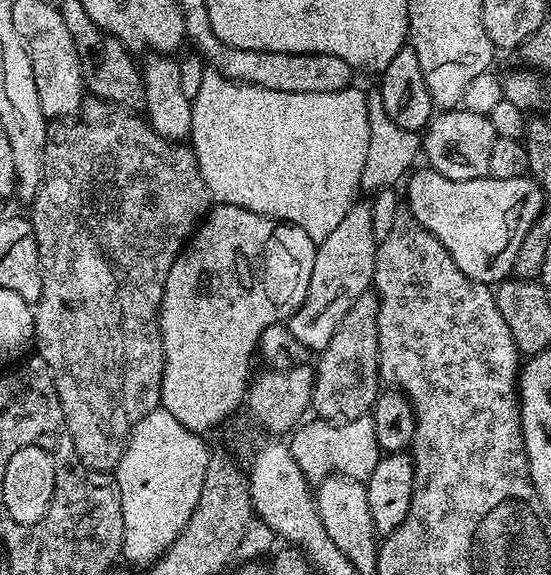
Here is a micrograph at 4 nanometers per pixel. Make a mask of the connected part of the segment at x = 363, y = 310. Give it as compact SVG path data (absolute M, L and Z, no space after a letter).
M368 292L353 300L353 308L345 312L337 332L333 332L333 340L318 355L319 366L315 370L315 387L311 393L310 409L316 410L320 419L338 423L340 420L364 417L375 405L381 393L379 376L379 345L377 344L377 312L379 311L379 295Z

